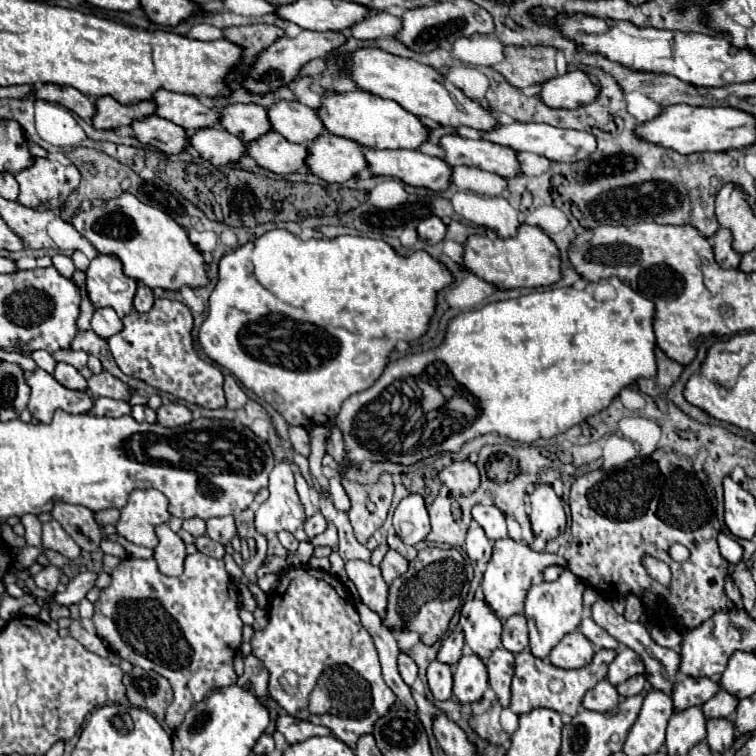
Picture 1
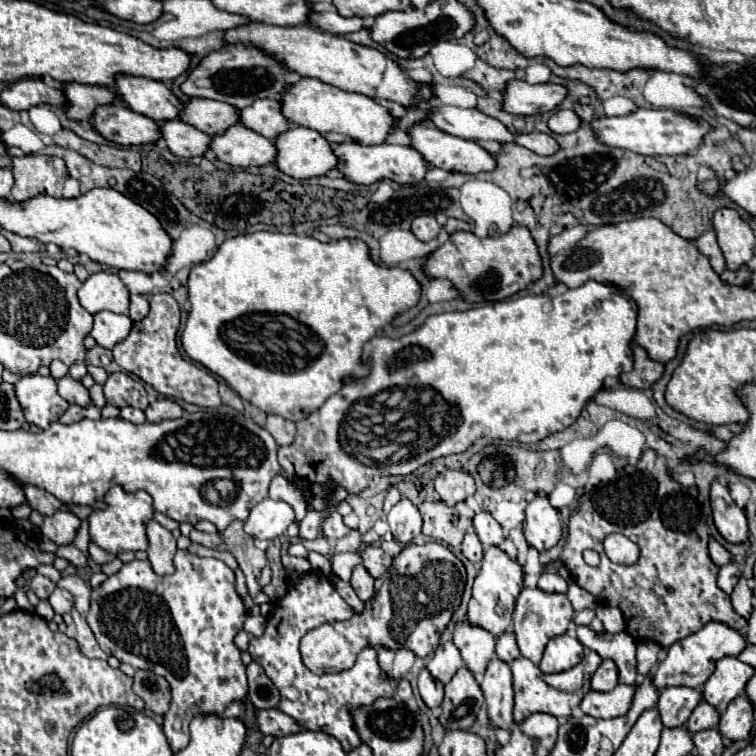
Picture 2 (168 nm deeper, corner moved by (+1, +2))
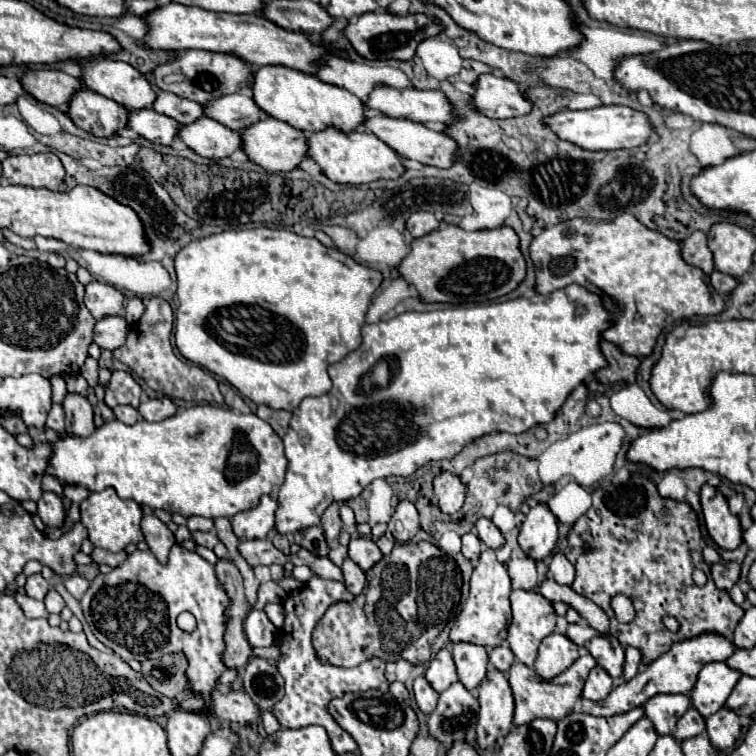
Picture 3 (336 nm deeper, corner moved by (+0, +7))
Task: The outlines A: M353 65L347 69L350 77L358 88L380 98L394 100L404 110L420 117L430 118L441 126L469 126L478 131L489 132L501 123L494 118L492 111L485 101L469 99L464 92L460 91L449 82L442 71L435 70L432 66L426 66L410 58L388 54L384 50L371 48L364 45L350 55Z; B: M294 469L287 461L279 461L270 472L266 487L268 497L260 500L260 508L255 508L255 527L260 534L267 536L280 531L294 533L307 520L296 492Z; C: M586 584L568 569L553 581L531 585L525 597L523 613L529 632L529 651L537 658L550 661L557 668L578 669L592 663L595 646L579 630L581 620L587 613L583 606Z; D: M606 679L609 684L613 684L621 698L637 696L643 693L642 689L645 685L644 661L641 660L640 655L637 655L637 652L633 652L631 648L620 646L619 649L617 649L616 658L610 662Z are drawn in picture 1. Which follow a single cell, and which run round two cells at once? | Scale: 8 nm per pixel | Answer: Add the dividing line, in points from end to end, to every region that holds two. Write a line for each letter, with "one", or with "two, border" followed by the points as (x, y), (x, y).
A: one
B: one
C: two, border (578, 629), (576, 628), (566, 633), (549, 652), (548, 659)
D: two, border (644, 675), (632, 675), (618, 683), (615, 687)

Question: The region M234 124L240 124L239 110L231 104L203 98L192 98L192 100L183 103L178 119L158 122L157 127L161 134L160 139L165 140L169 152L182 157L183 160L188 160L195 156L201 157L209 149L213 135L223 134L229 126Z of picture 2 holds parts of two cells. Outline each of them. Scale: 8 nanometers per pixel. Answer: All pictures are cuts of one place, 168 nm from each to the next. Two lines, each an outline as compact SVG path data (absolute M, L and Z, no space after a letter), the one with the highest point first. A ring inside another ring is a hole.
M192 98L184 102L178 120L191 124L197 130L212 137L214 134L223 134L229 126L240 124L237 108L227 102L203 98Z
M177 118L158 122L157 127L161 134L160 139L165 140L169 152L183 160L201 157L211 145L212 136Z

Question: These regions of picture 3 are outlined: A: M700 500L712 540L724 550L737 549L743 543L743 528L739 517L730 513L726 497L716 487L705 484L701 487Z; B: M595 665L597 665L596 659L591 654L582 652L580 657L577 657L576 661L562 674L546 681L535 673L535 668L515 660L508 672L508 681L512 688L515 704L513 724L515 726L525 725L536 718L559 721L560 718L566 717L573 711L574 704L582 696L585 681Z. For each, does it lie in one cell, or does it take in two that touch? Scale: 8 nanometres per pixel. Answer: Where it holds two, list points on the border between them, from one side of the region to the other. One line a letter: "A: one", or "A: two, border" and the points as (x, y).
A: one
B: one

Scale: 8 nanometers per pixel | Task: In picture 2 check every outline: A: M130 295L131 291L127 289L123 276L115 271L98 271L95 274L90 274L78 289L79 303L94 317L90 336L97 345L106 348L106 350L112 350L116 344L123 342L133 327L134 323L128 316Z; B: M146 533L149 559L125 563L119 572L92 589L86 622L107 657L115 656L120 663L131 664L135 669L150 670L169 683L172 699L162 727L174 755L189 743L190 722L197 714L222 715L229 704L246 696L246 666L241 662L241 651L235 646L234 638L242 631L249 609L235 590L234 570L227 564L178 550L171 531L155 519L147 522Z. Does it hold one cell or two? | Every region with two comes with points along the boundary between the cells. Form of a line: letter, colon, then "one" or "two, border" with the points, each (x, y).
A: two, border (127, 315), (103, 309), (93, 316)
B: two, border (178, 550), (173, 556), (174, 570), (169, 574), (156, 573), (150, 566), (149, 559)

